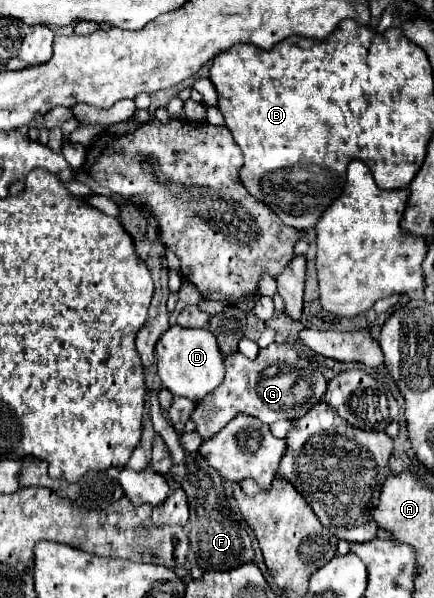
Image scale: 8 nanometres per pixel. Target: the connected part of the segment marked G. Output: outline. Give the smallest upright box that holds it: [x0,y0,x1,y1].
[191,342,327,440]

